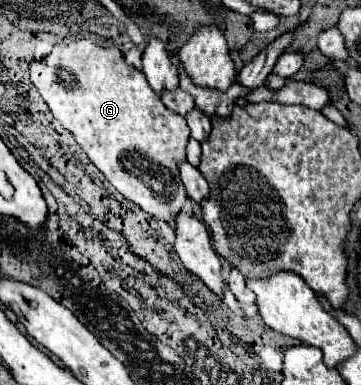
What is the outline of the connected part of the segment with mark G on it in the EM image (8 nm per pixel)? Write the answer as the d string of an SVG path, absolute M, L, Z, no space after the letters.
M79 38L73 42L59 42L53 46L51 54L29 64L31 82L37 86L41 96L47 100L53 116L75 136L79 146L87 152L89 160L99 168L99 172L129 200L139 208L153 214L157 220L173 224L173 218L187 202L185 186L179 178L177 162L185 160L185 146L189 140L189 126L185 116L169 112L153 88L147 84L145 74L129 66L123 54L115 46L99 46L91 38Z

